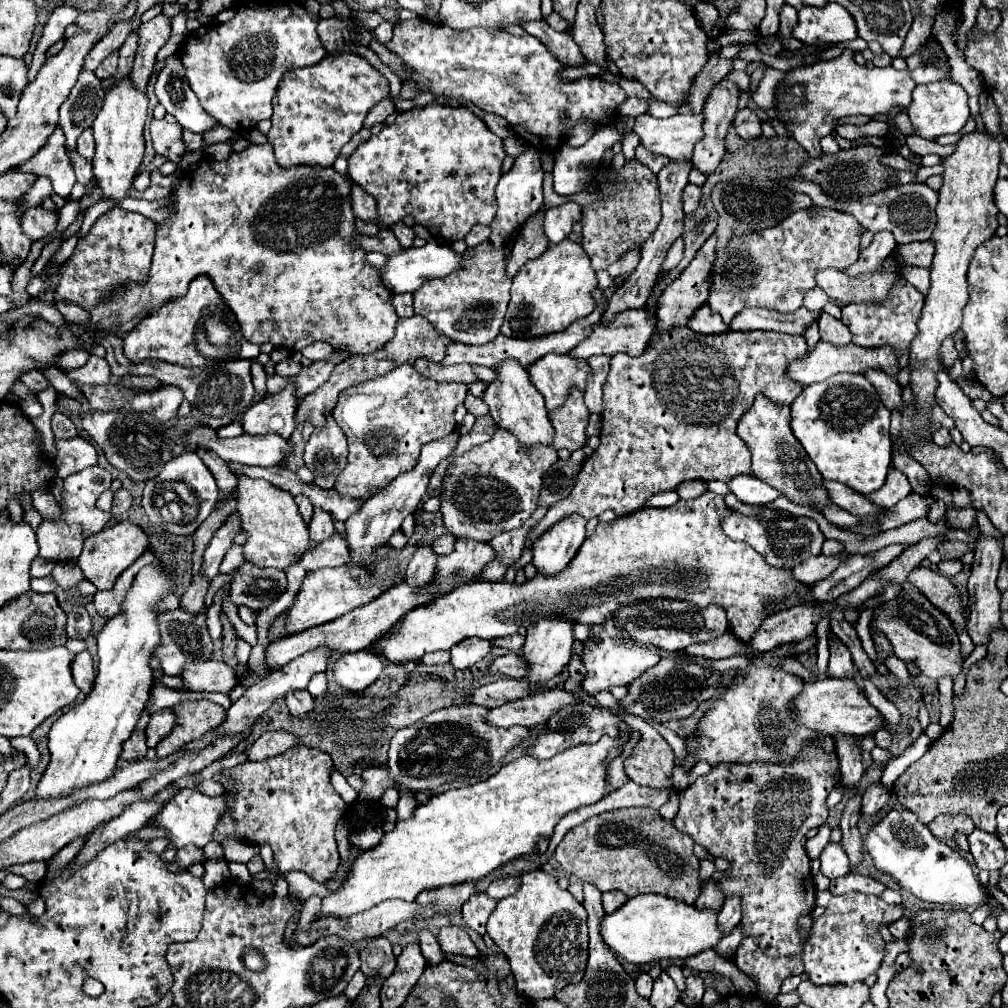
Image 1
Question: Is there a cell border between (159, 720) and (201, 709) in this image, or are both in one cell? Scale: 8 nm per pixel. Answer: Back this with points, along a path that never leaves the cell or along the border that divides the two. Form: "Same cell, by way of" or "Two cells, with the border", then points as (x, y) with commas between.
Two cells, with the border (155, 748), (165, 736), (169, 735), (169, 732), (172, 732), (176, 724), (176, 714), (172, 708)

